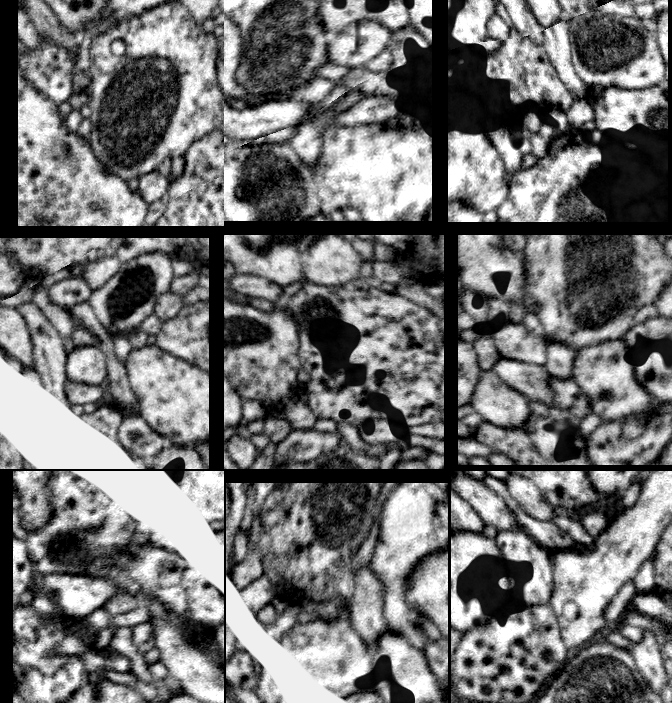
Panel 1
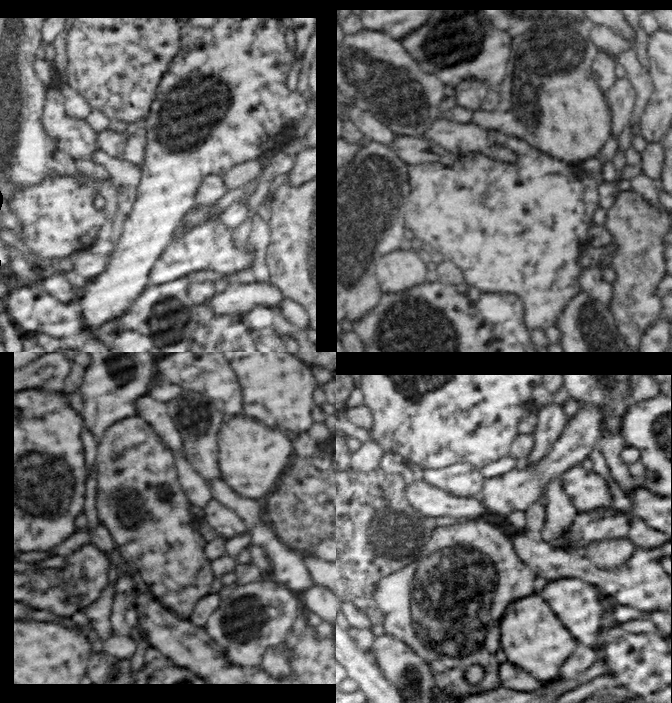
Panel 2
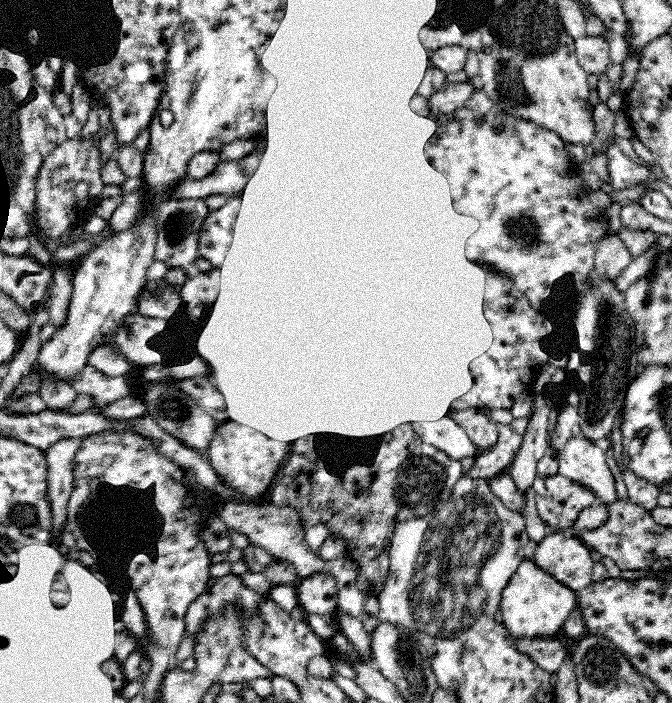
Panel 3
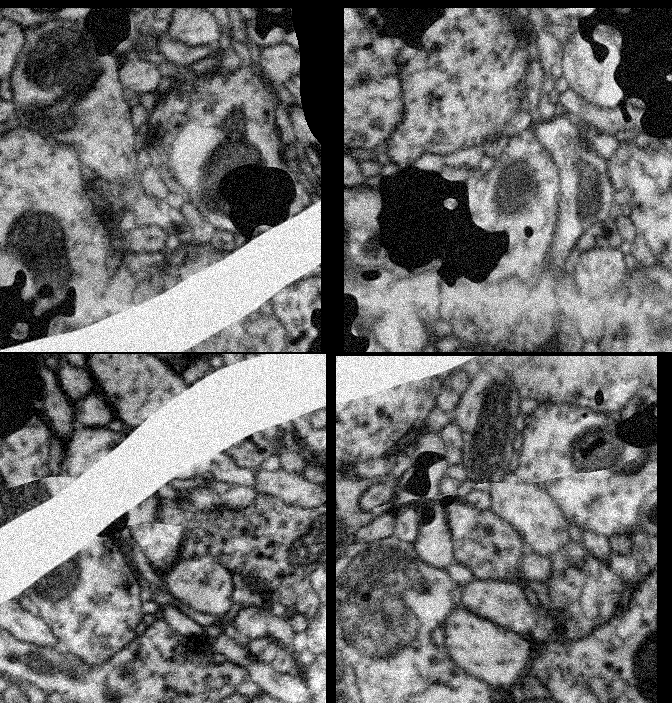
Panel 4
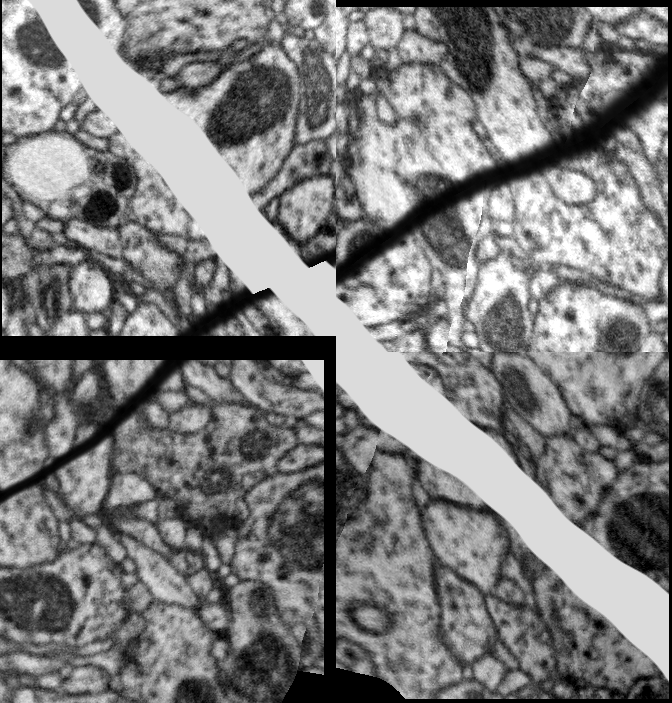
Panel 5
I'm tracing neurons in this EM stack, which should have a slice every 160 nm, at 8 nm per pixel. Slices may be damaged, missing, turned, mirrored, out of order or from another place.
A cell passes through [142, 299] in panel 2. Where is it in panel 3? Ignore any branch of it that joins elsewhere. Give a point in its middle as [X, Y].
[159, 300]

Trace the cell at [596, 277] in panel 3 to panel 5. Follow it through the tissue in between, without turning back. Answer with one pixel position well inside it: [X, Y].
[500, 315]

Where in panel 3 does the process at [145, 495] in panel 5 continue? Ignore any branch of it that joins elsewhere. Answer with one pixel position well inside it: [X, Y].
[280, 530]

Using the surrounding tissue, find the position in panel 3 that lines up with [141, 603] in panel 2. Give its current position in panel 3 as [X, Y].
[132, 608]

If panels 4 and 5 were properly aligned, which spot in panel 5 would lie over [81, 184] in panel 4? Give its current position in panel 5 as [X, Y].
[487, 152]

